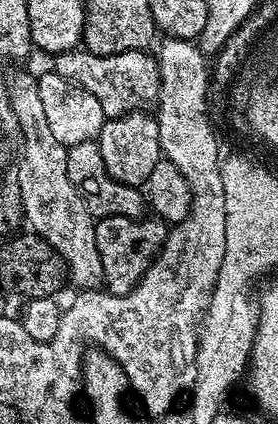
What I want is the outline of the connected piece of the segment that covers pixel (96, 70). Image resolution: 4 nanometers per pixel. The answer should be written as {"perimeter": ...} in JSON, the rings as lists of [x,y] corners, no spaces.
{"perimeter":[[[84,48],[65,50],[52,59],[52,69],[61,78],[83,87],[99,104],[103,104],[106,119],[120,118],[126,114],[140,111],[144,102],[152,103],[157,96],[158,69],[156,57],[145,50],[132,50],[111,56],[91,54]]]}

